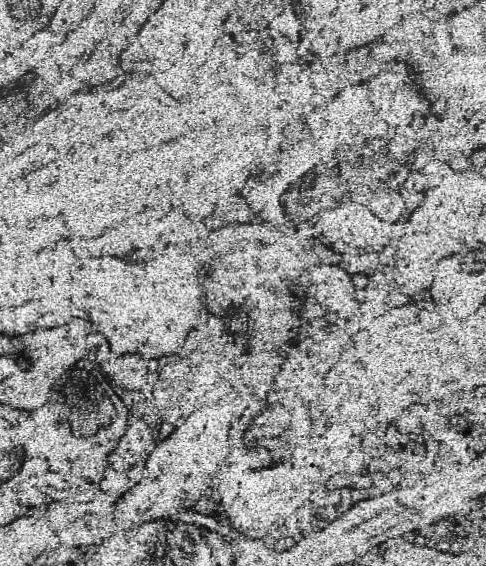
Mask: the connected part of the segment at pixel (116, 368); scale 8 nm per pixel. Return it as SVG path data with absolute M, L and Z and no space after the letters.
M103 339L97 347L97 359L105 373L123 389L135 391L147 385L147 367L143 357L135 353L123 353L123 355L113 355L109 349L109 343Z

